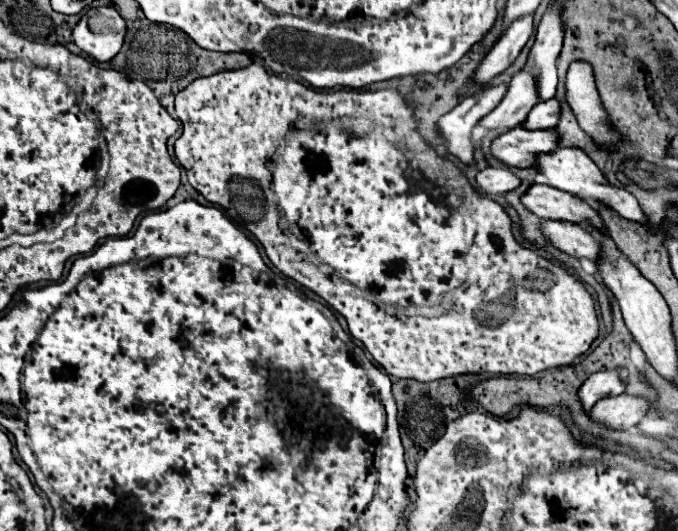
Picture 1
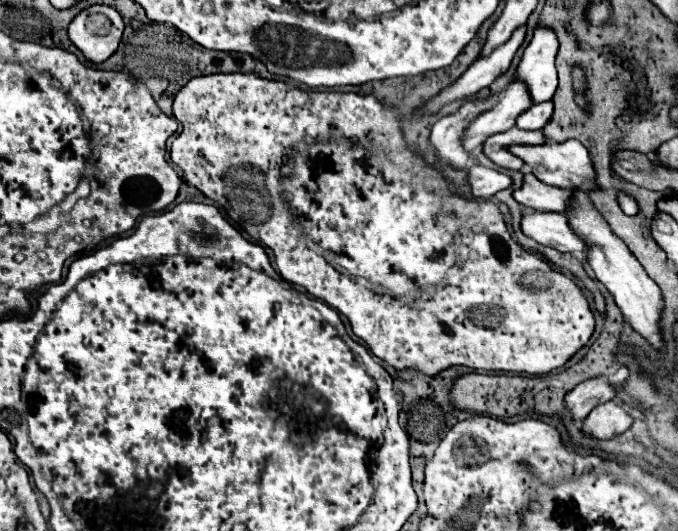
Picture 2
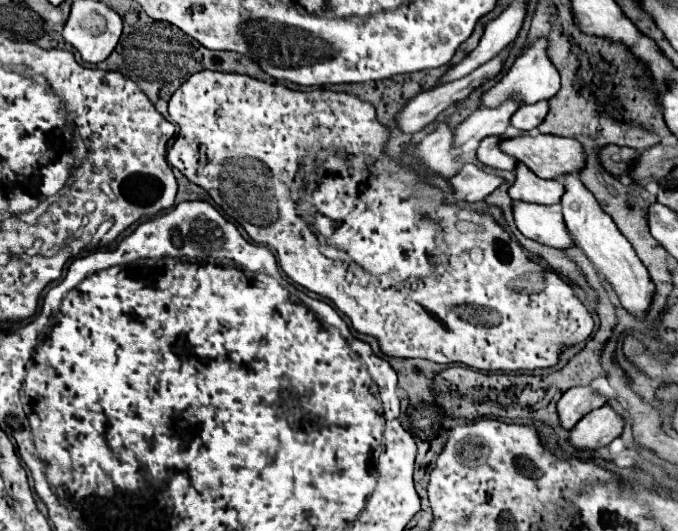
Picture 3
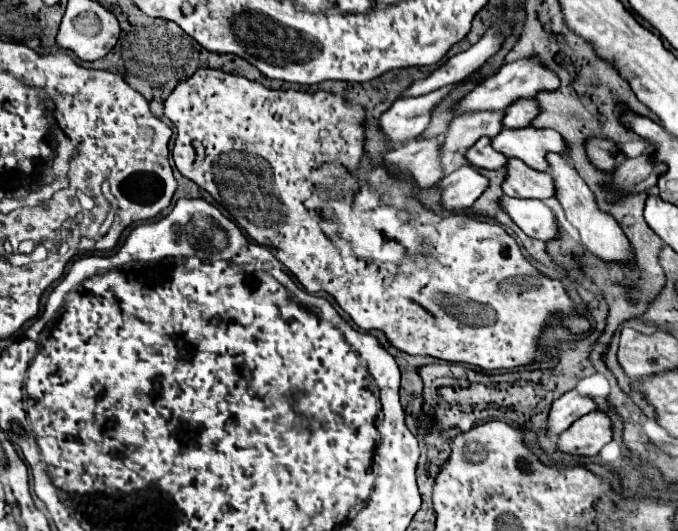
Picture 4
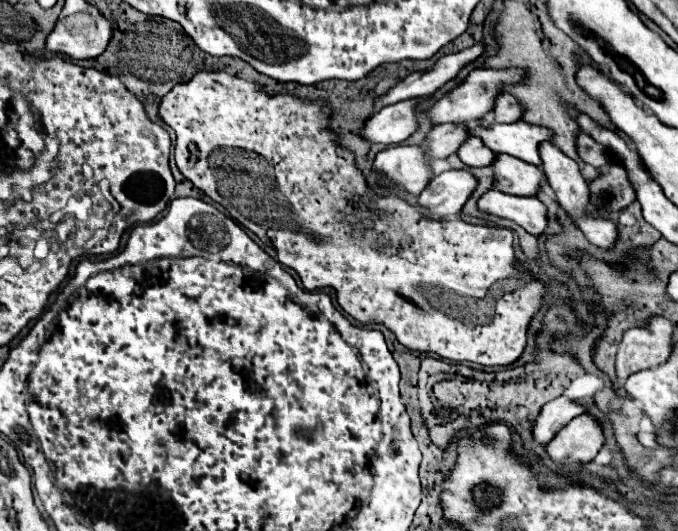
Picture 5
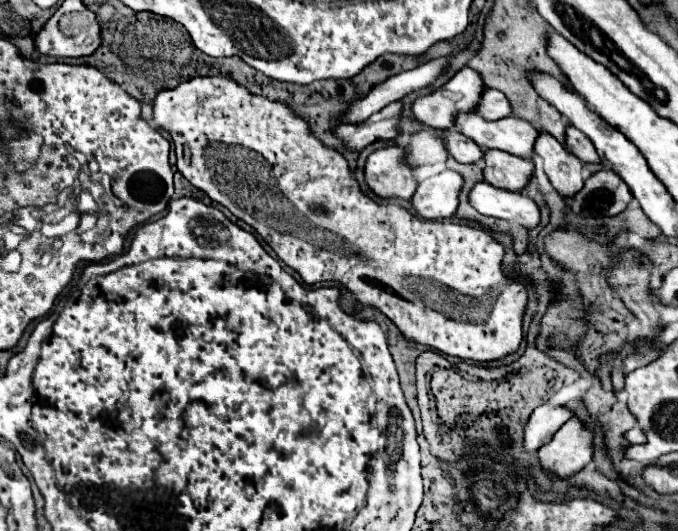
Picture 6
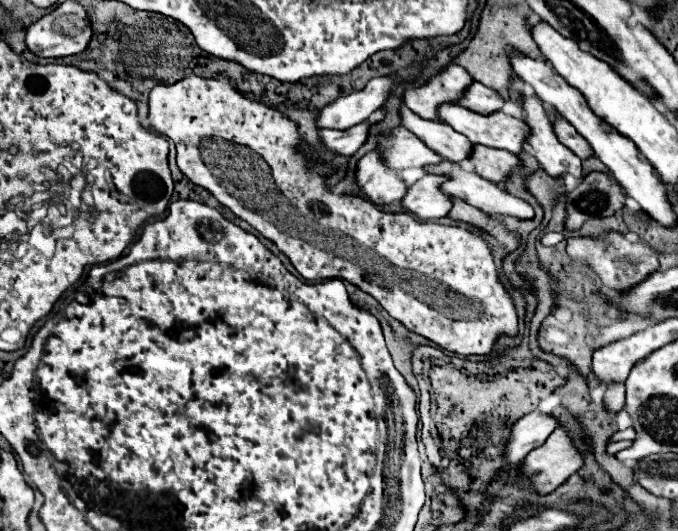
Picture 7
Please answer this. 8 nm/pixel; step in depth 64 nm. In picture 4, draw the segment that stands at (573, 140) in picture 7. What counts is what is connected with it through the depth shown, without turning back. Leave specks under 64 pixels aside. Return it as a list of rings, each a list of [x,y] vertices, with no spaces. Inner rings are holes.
[[[588,138],[588,144],[586,144],[586,154],[588,154],[588,160],[598,168],[598,170],[606,170],[606,172],[612,172],[614,170],[614,164],[616,164],[616,154],[620,150],[616,148],[616,144],[608,142],[608,140],[602,140],[602,138]]]

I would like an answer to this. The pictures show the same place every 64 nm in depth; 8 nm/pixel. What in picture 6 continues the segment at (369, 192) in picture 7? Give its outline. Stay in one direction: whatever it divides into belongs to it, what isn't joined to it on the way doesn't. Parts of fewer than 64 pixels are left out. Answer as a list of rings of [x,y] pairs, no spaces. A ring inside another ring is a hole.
[[[390,146],[372,152],[364,164],[364,180],[368,188],[382,200],[408,200],[416,190],[416,180],[404,164],[404,148]]]

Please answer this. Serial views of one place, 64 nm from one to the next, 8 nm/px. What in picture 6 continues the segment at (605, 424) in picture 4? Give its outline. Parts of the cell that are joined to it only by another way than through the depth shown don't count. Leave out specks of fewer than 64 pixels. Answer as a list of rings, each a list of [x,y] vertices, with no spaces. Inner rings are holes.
[[[570,418],[554,438],[538,448],[536,460],[550,478],[570,478],[592,460],[592,434],[578,418]]]

